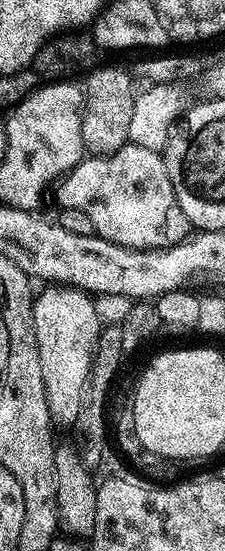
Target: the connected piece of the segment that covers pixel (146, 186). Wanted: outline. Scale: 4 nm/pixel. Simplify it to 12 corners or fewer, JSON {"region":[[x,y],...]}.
{"region":[[131,141],[55,184],[101,239],[188,238],[161,152]]}

